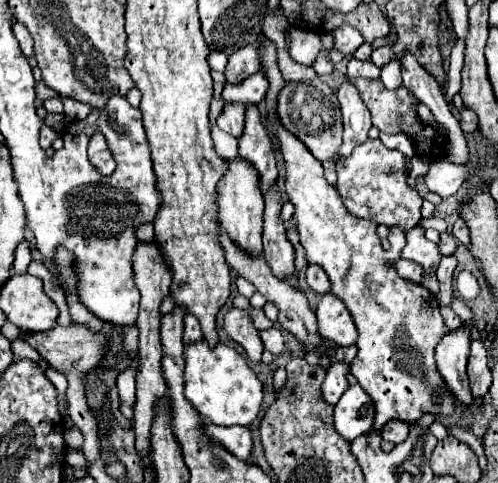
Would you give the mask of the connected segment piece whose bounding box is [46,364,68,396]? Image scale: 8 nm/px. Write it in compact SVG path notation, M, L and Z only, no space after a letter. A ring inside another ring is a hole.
M49 364L46 369L46 376L54 384L57 392L66 396L68 382L66 377L58 370L54 370Z

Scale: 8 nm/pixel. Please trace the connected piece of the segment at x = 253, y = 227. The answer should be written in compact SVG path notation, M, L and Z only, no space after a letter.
M244 158L226 160L228 170L224 172L222 180L218 182L218 208L220 208L220 224L228 230L230 238L250 254L262 252L262 212L264 212L264 198L260 192L260 180L256 168L250 166Z

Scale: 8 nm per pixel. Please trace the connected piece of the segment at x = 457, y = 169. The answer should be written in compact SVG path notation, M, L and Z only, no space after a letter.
M438 160L438 162L432 162L432 166L426 174L426 184L432 192L446 198L446 196L456 194L460 190L460 186L480 168L482 168L482 164L472 168L472 166L458 166L448 160Z

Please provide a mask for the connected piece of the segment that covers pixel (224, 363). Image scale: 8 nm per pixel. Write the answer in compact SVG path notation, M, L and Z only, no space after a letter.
M206 340L184 344L184 396L198 414L218 426L248 426L262 404L262 382L234 348L218 342L214 348Z

